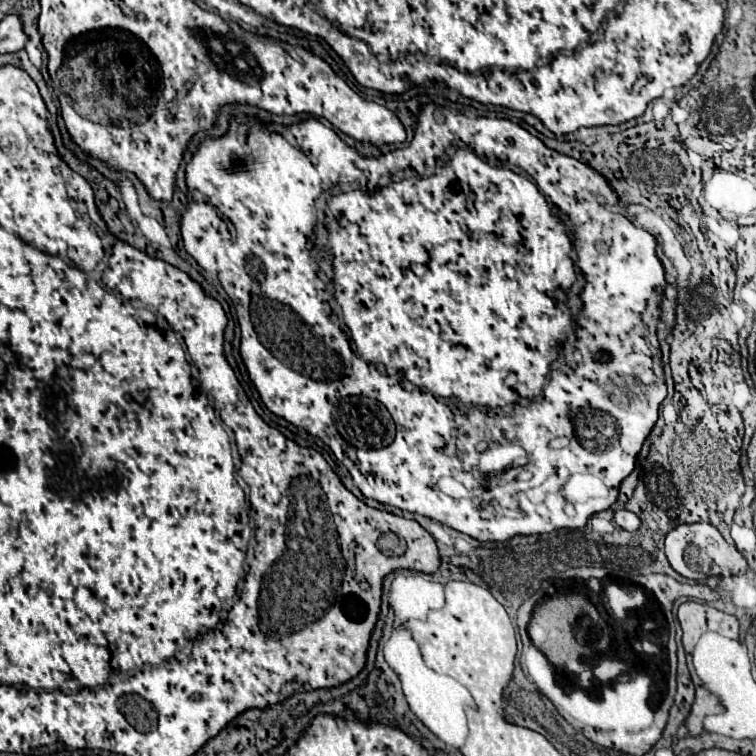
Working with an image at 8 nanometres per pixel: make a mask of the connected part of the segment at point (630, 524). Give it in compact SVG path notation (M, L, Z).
M619 505L619 507L615 509L615 523L617 523L619 527L627 529L627 531L637 531L639 525L641 525L641 519L639 519L633 511L629 511L629 509L625 509L623 505Z

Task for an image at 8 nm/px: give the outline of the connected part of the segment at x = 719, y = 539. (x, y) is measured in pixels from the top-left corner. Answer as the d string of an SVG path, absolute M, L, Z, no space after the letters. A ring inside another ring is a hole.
M689 523L671 529L665 537L665 555L679 575L699 583L705 583L713 575L743 575L747 571L745 557L711 523Z

